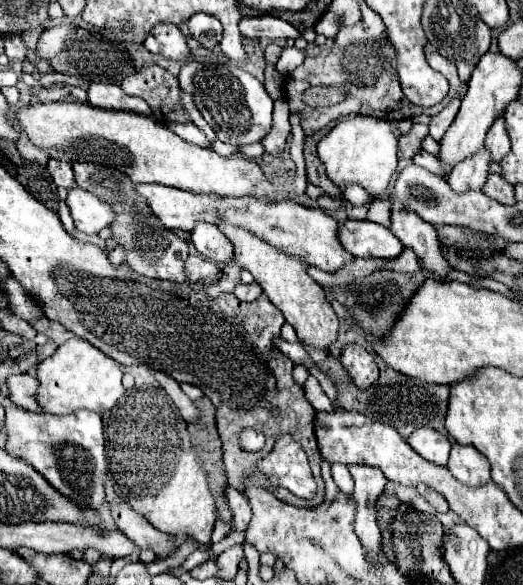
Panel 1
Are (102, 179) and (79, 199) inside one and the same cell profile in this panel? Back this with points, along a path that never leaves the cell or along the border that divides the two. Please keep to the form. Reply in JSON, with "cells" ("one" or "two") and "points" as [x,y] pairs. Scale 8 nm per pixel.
{"cells":"two","points":[[78,187],[98,196],[103,202],[106,202],[106,205],[110,206],[110,209],[114,210],[116,219],[110,225]]}

